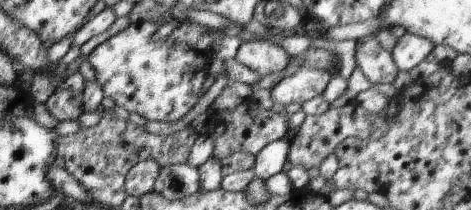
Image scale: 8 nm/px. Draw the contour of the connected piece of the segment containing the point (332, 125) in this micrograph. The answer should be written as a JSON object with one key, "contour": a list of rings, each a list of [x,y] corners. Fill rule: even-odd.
{"contour":[[[349,101],[343,107],[329,108],[328,111],[320,115],[307,115],[301,123],[298,131],[291,137],[287,166],[299,166],[305,171],[310,167],[318,167],[320,161],[335,150],[335,147],[347,138],[349,133],[355,133],[353,125],[353,111],[355,111],[355,101]]]}

